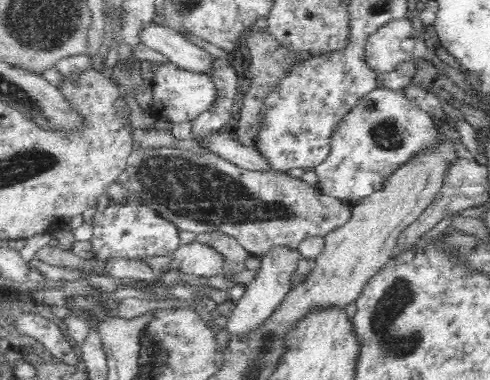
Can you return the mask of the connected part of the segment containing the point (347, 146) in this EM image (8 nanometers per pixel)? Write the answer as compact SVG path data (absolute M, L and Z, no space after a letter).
M379 86L357 103L337 122L328 156L313 169L318 176L318 192L351 207L382 190L388 178L418 152L434 149L439 142L444 142L432 117L398 90Z

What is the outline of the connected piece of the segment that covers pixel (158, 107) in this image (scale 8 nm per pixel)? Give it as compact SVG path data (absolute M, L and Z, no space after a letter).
M169 61L164 64L154 63L151 68L153 76L152 94L154 105L148 112L156 119L165 118L172 124L192 121L200 113L212 108L216 102L216 87L207 74L188 72Z

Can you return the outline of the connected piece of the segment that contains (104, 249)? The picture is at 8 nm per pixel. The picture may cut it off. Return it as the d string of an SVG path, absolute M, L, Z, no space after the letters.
M133 198L128 204L109 204L105 210L94 213L92 222L93 258L105 261L107 258L140 258L171 255L181 244L179 229L173 222L162 218L155 210L142 206Z

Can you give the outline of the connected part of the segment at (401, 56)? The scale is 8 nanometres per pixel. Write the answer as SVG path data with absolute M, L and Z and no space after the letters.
M409 17L390 21L373 32L364 53L369 70L376 75L392 72L400 63L414 58L412 52L402 50L402 42L412 36L416 33Z

